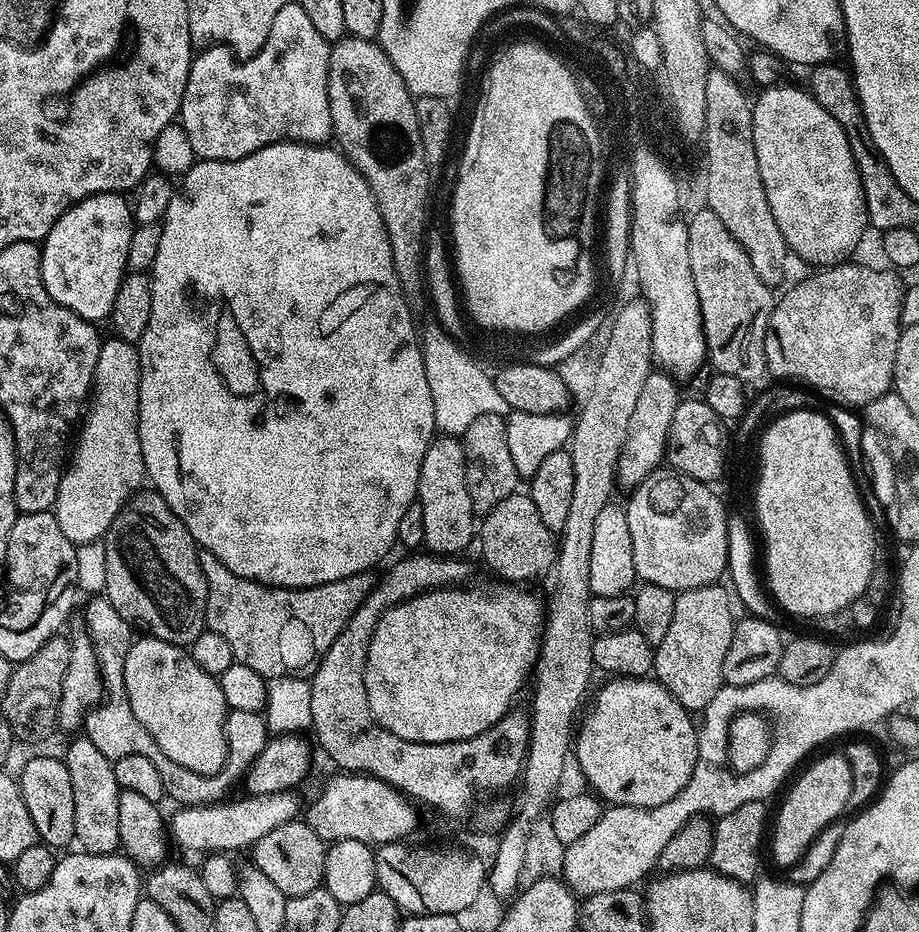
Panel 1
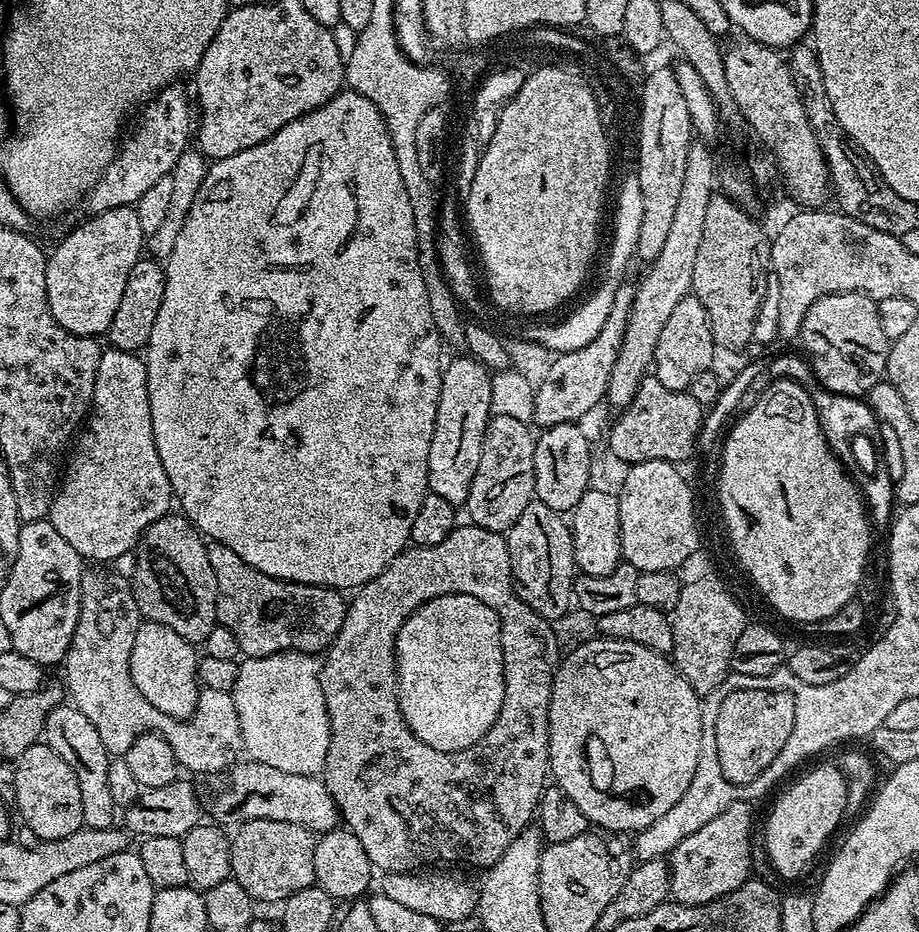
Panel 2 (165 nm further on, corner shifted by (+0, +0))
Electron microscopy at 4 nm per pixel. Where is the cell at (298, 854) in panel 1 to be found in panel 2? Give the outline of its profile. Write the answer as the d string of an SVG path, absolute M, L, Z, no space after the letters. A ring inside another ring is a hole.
M247 820L235 832L231 837L231 879L236 880L254 902L261 905L272 904L275 900L283 902L298 894L298 890L306 890L316 884L314 850L317 837L307 828L294 826L294 822Z

